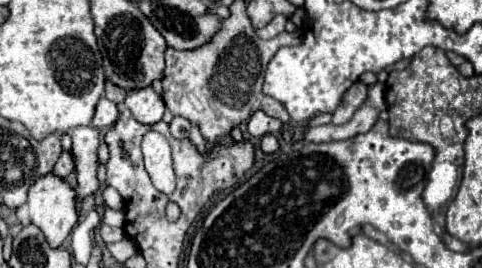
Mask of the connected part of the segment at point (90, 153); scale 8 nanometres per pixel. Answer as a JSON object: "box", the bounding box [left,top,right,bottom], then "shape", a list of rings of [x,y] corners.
{"box":[71,126,99,210],"shape":[[[77,126],[71,132],[75,174],[77,174],[77,210],[81,210],[81,198],[93,194],[99,188],[97,180],[97,146],[99,130],[93,126]]]}

